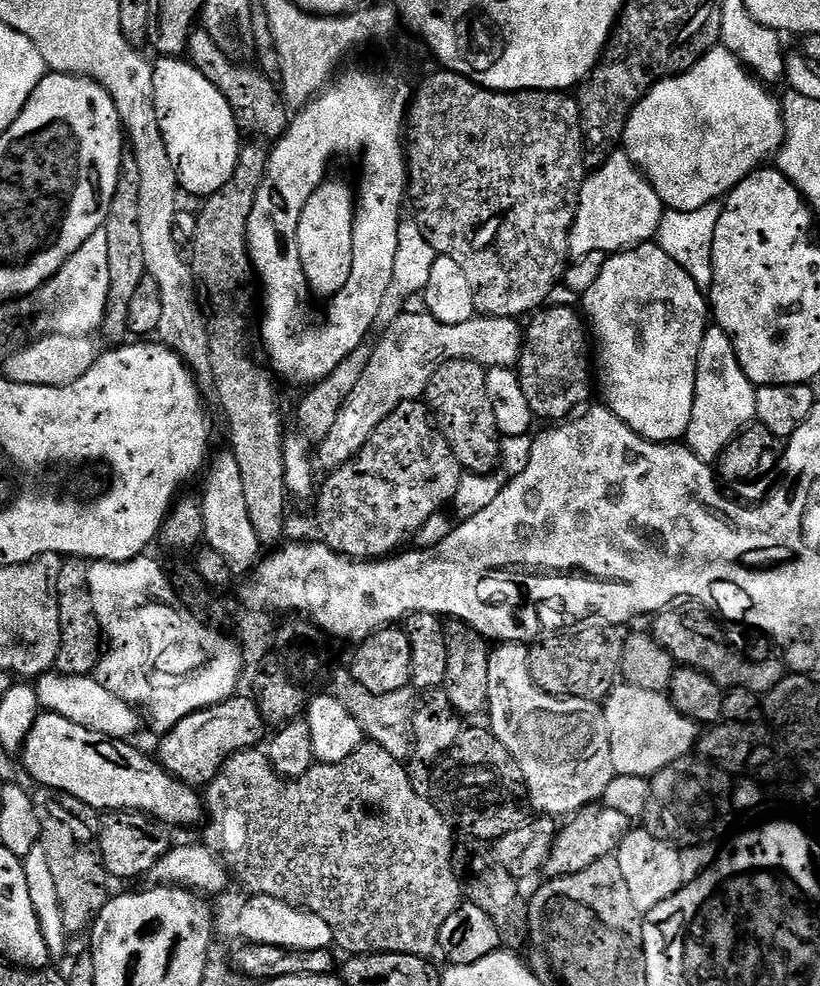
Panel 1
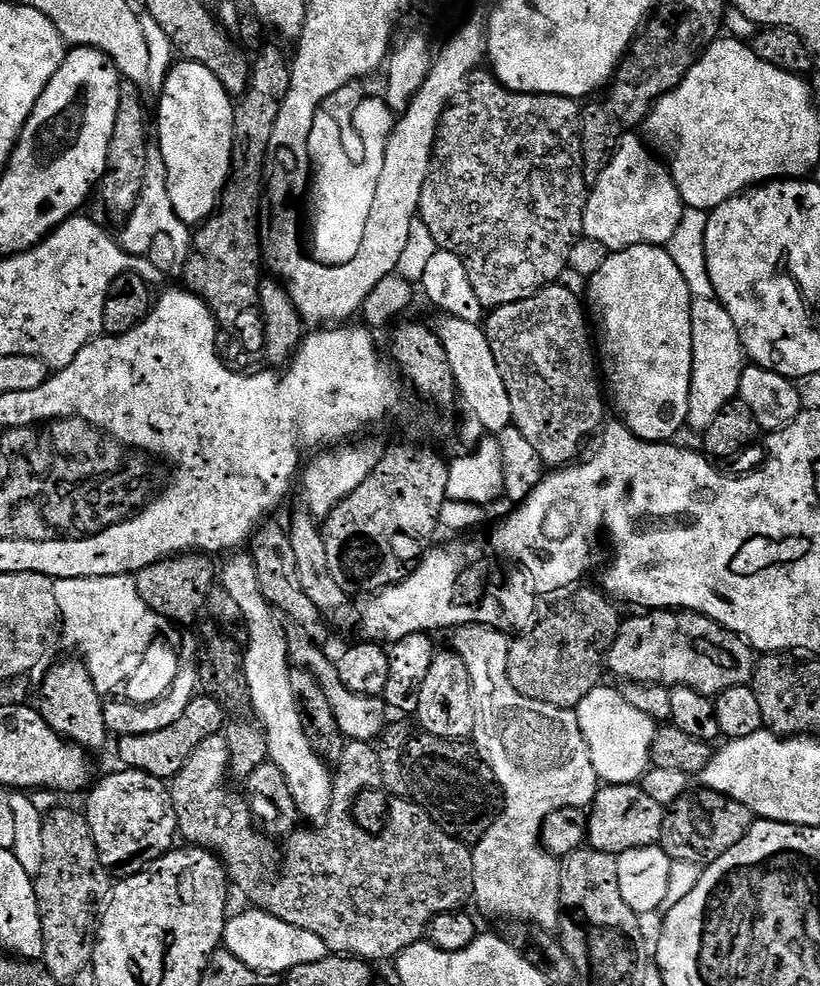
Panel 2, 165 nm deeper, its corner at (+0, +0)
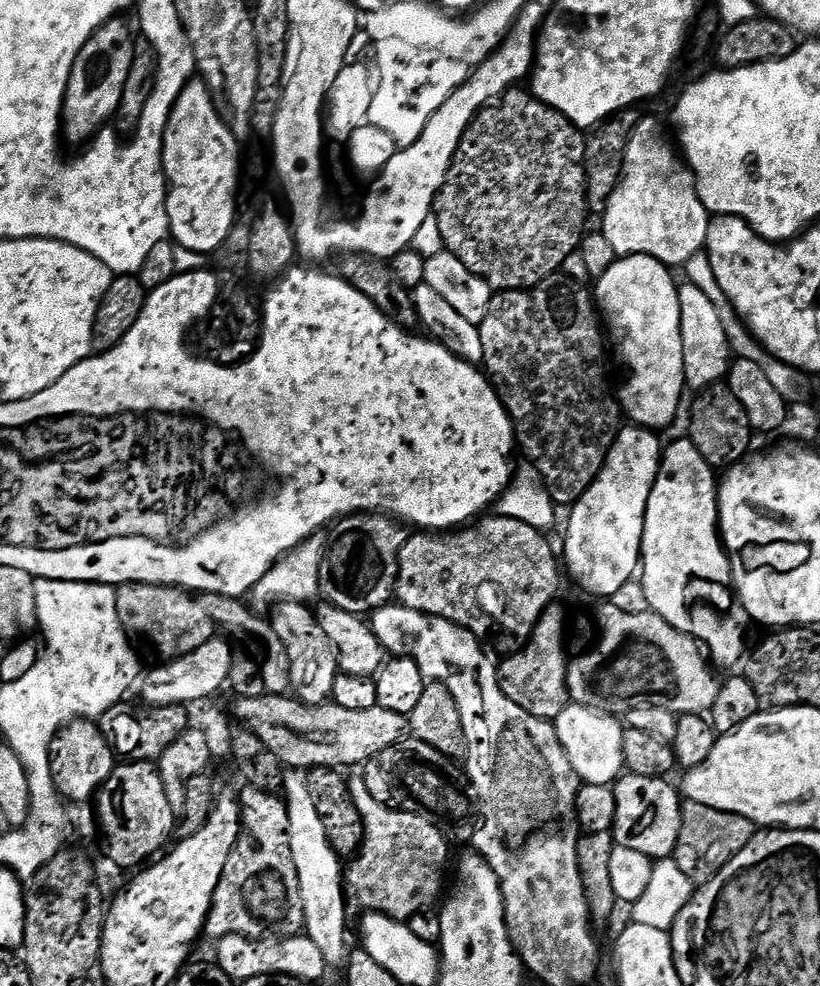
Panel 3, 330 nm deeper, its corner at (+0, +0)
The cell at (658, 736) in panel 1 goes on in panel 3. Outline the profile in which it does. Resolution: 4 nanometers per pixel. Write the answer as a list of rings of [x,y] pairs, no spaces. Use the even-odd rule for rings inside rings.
[[[569,703],[568,707],[562,710],[562,714],[558,714],[554,723],[558,742],[566,750],[570,766],[574,766],[576,775],[583,783],[611,785],[625,771],[622,738],[626,728],[615,715],[598,712],[595,708],[587,708],[581,704]]]

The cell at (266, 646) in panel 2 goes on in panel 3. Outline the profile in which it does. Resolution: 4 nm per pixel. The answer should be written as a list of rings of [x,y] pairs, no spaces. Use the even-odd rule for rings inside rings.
[[[292,770],[284,777],[282,789],[283,799],[288,806],[290,822],[290,854],[294,858],[294,870],[298,870],[296,885],[302,894],[302,910],[304,911],[303,931],[322,950],[325,965],[343,965],[348,959],[348,914],[344,910],[346,904],[346,885],[342,875],[341,857],[330,844],[322,818],[314,806],[313,795],[307,786],[307,778],[303,771]]]

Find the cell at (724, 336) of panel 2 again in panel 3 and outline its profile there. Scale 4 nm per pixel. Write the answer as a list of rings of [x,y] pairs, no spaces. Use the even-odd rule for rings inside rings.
[[[683,283],[679,287],[678,306],[682,314],[682,358],[684,359],[684,383],[689,389],[703,390],[719,384],[727,377],[733,359],[728,348],[726,333],[710,299],[696,286]]]

